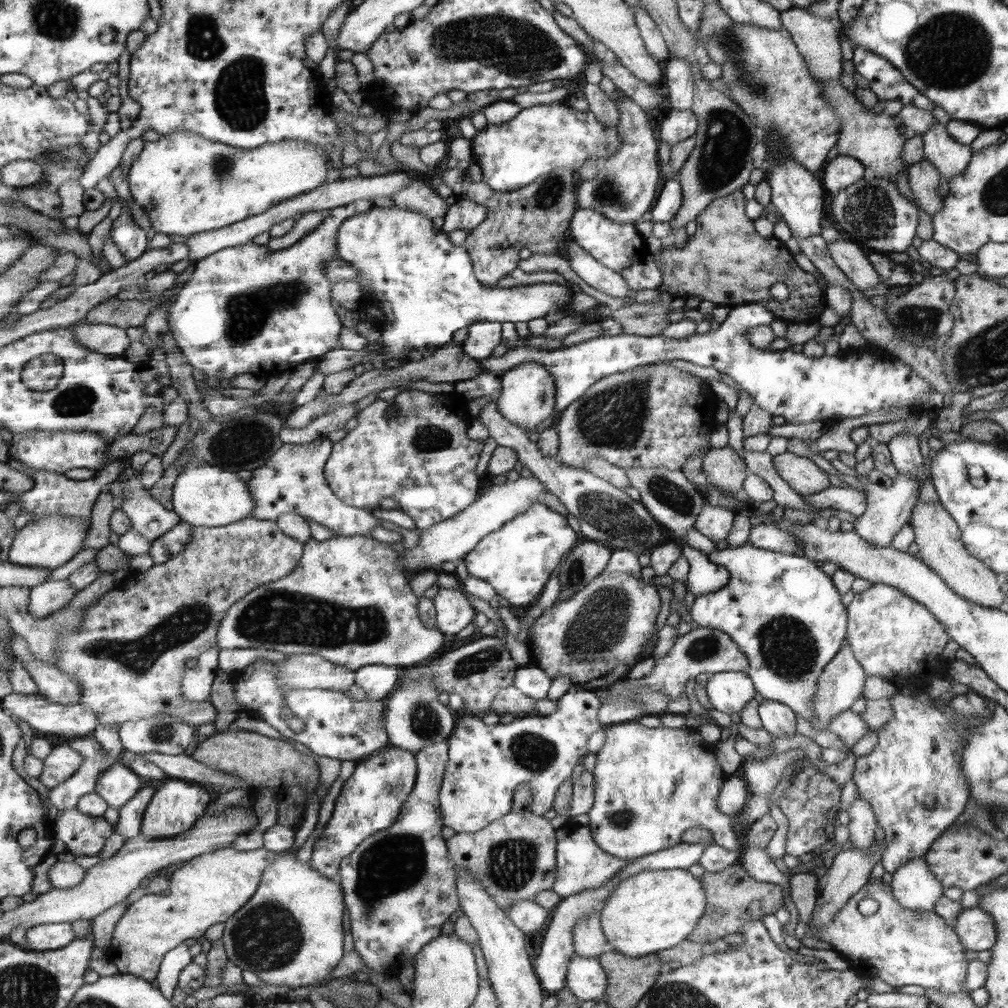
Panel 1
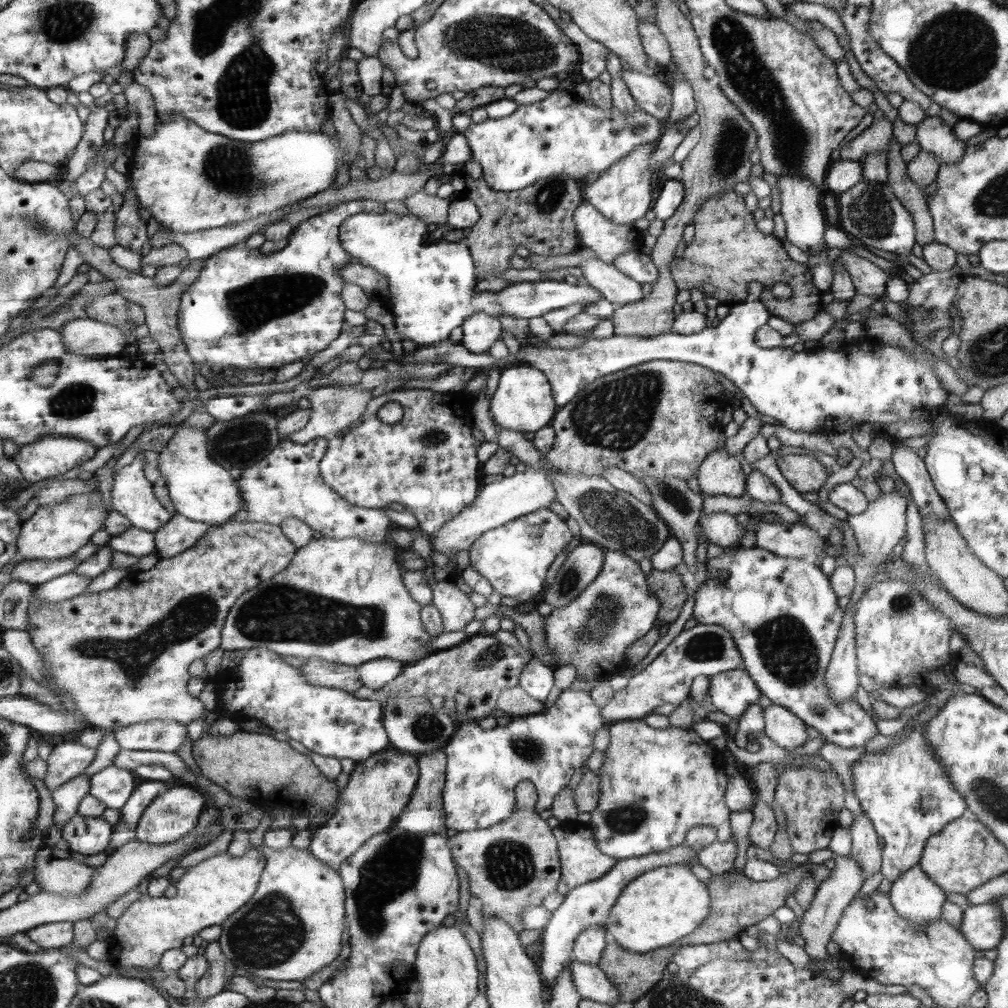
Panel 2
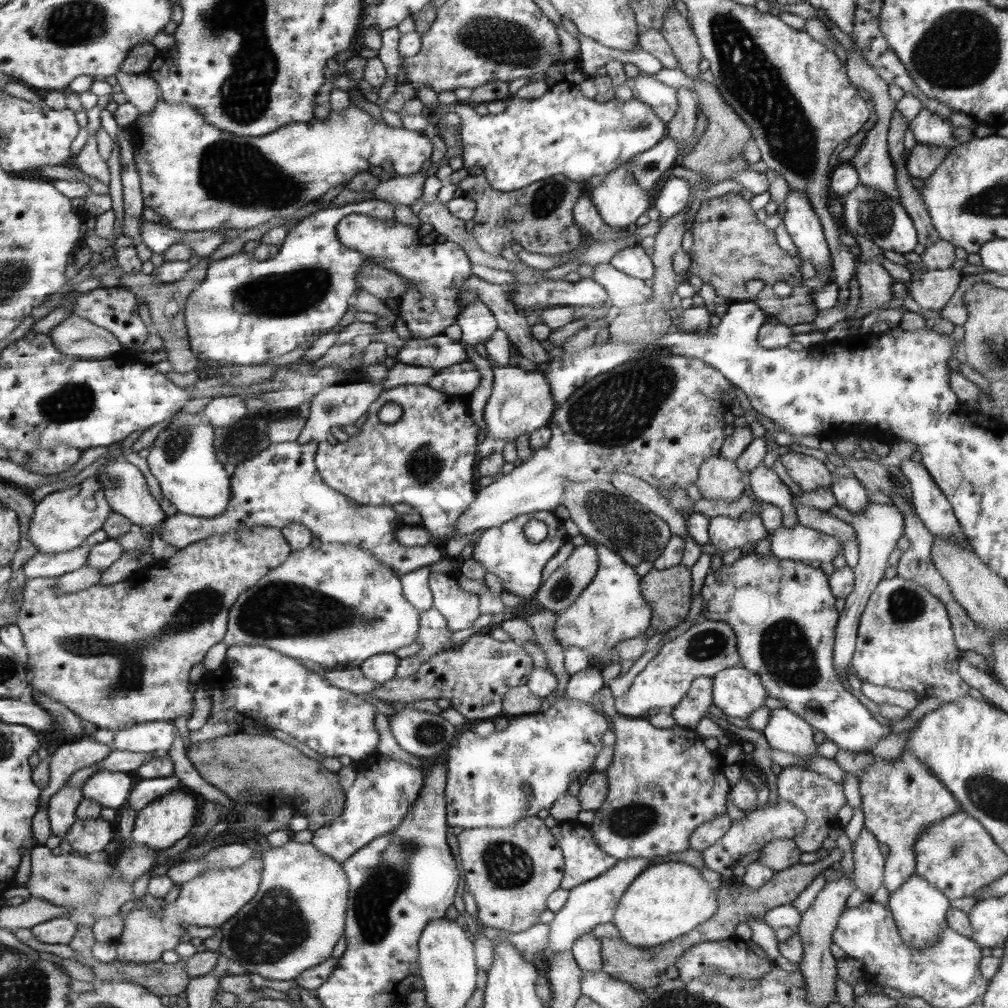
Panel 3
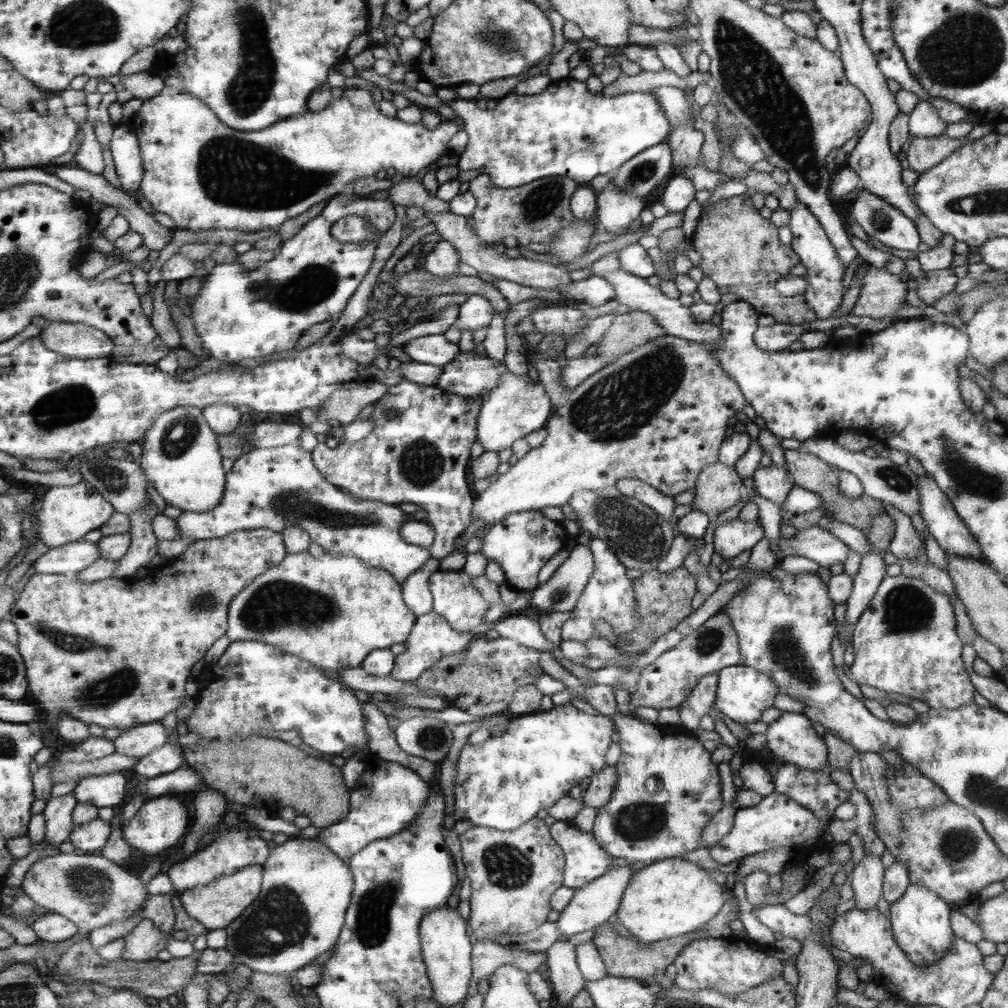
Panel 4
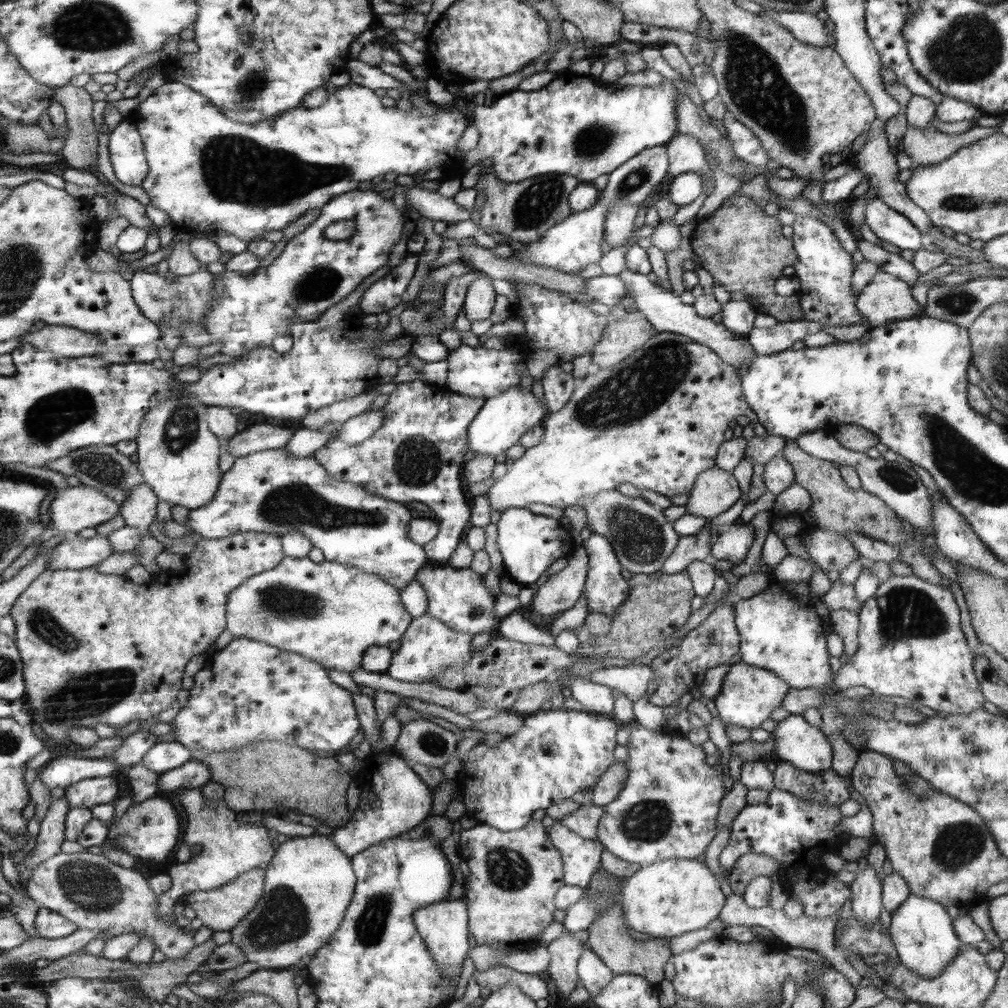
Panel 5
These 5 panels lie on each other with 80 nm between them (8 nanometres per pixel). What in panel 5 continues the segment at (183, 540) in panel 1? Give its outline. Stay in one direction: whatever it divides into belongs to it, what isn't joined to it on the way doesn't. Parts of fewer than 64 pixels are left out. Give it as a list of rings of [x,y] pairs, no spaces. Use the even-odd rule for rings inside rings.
[[[276,448],[274,450],[264,450],[262,452],[253,452],[248,456],[242,458],[235,458],[232,467],[221,474],[221,482],[218,485],[217,491],[213,496],[213,499],[200,508],[195,508],[190,511],[188,526],[191,532],[197,532],[207,539],[220,539],[227,536],[238,534],[240,532],[267,532],[268,534],[284,535],[288,532],[294,532],[295,530],[301,532],[304,536],[309,537],[313,546],[322,550],[326,561],[338,562],[338,564],[346,564],[352,567],[356,567],[364,573],[370,575],[376,575],[381,577],[382,580],[386,580],[386,583],[393,585],[394,588],[402,590],[417,577],[418,570],[429,562],[428,554],[425,552],[424,547],[417,542],[414,542],[408,534],[408,523],[412,520],[412,514],[410,510],[404,506],[404,503],[400,501],[390,500],[383,496],[375,495],[370,491],[367,491],[362,485],[352,484],[350,481],[343,481],[337,479],[334,475],[331,475],[327,471],[326,467],[323,467],[319,460],[316,460],[314,456],[306,458],[296,458],[287,454],[285,448]]]

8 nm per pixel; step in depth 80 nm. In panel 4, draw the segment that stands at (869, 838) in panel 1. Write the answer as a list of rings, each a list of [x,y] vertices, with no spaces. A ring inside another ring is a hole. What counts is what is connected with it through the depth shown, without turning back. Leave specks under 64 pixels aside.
[[[866,855],[860,863],[854,865],[850,886],[853,888],[855,908],[872,910],[878,904],[883,893],[883,874],[885,873],[881,857]]]

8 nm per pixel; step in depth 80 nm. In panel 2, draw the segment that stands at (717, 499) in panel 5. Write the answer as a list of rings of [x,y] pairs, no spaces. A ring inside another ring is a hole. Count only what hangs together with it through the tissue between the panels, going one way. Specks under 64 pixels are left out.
[[[718,449],[697,470],[701,492],[710,496],[739,497],[748,492],[748,469],[739,456]]]

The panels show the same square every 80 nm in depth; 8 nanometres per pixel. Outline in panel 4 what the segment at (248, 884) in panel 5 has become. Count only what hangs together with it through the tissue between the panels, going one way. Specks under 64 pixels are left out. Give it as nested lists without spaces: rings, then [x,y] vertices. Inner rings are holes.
[[[261,865],[243,868],[230,876],[221,876],[213,883],[196,886],[179,894],[184,910],[202,923],[205,929],[227,928],[233,920],[236,920],[261,894],[261,886],[264,882],[264,869]]]

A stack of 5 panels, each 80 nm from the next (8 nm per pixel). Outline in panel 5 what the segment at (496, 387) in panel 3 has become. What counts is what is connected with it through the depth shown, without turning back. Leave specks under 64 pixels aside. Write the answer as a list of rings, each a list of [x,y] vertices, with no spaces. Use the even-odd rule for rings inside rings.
[[[517,384],[498,396],[486,399],[468,430],[469,450],[472,450],[475,456],[498,456],[508,448],[512,448],[514,444],[518,444],[521,436],[535,424],[541,423],[547,414],[549,412],[544,409],[540,399],[535,397],[531,390],[522,390]]]

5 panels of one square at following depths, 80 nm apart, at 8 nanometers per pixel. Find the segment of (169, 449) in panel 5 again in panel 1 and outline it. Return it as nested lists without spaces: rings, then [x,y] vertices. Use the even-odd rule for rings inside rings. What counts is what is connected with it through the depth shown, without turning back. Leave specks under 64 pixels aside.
[[[192,459],[185,464],[181,473],[176,477],[172,494],[173,511],[182,521],[188,521],[194,527],[226,526],[250,517],[255,507],[246,481],[240,480],[233,472],[200,459]]]

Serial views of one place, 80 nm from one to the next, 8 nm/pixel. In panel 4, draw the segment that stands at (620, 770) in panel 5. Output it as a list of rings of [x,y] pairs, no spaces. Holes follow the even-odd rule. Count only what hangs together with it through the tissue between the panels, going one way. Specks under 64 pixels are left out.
[[[607,765],[604,771],[598,772],[588,781],[588,788],[583,794],[583,803],[597,809],[606,805],[612,798],[617,782],[617,768],[615,765]]]

